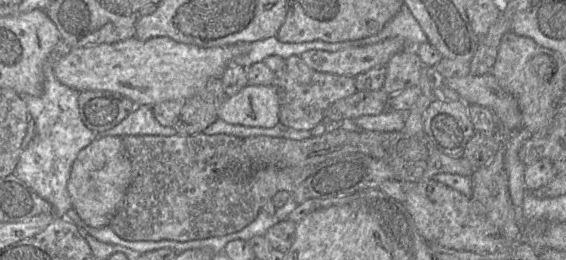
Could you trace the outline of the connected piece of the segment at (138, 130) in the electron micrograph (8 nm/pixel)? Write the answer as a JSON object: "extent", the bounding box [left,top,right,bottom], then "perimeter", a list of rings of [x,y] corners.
{"extent":[98,106,176,137],"perimeter":[[[135,106],[133,112],[129,114],[121,123],[114,128],[98,133],[101,136],[124,137],[124,136],[172,136],[176,134],[173,127],[162,126],[154,117],[151,106]]]}

